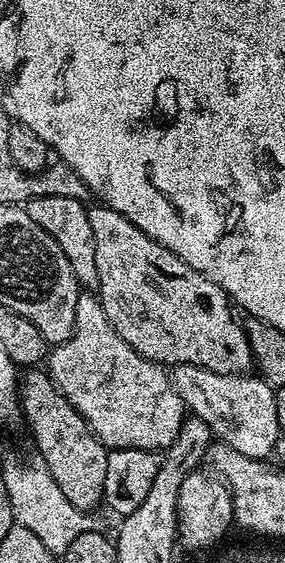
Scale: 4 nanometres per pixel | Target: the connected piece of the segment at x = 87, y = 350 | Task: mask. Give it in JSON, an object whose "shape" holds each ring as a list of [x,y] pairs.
{"shape":[[[88,290],[81,291],[78,306],[74,310],[72,336],[47,353],[46,371],[56,384],[56,389],[68,399],[74,410],[78,410],[78,414],[82,414],[90,430],[104,443],[105,448],[137,448],[159,453],[168,449],[174,438],[178,438],[178,430],[186,419],[186,409],[172,386],[169,373],[153,360],[138,354],[130,342],[122,339],[118,330],[110,326],[110,318],[106,318],[106,310],[102,310],[99,295]]]}

